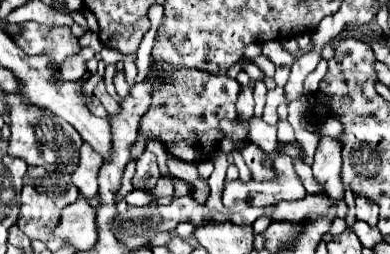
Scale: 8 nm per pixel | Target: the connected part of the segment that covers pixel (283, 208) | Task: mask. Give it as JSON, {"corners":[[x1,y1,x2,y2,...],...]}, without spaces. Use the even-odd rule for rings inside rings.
{"corners":[[307,195,301,201,281,201,277,205,269,205,265,207,269,217,273,217,273,221,301,221,315,215,325,215,327,207,331,207,331,199,321,199,315,195]]}

